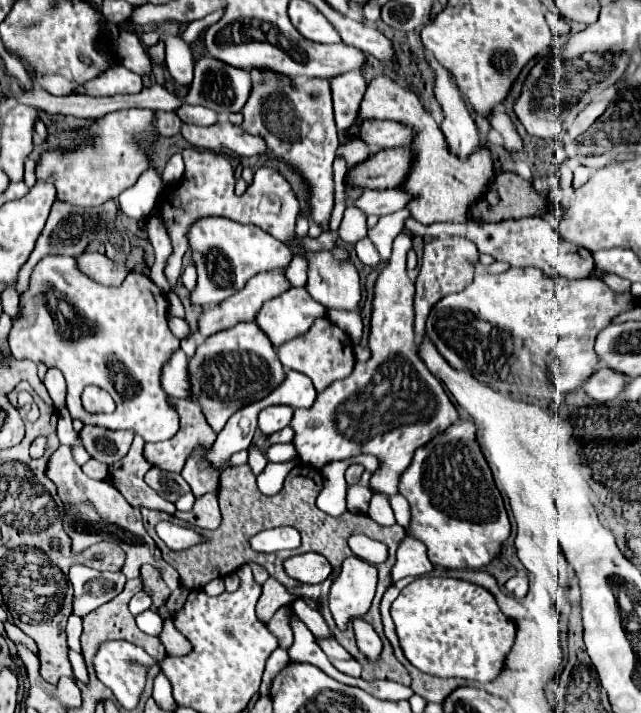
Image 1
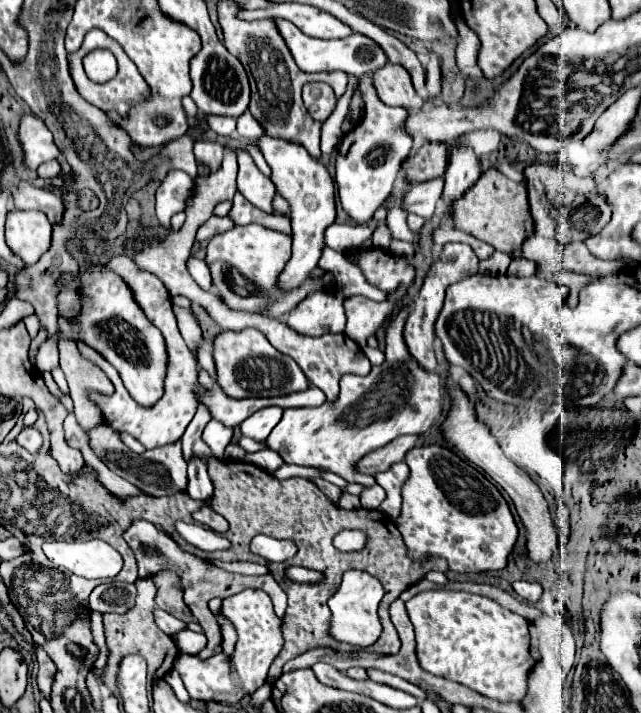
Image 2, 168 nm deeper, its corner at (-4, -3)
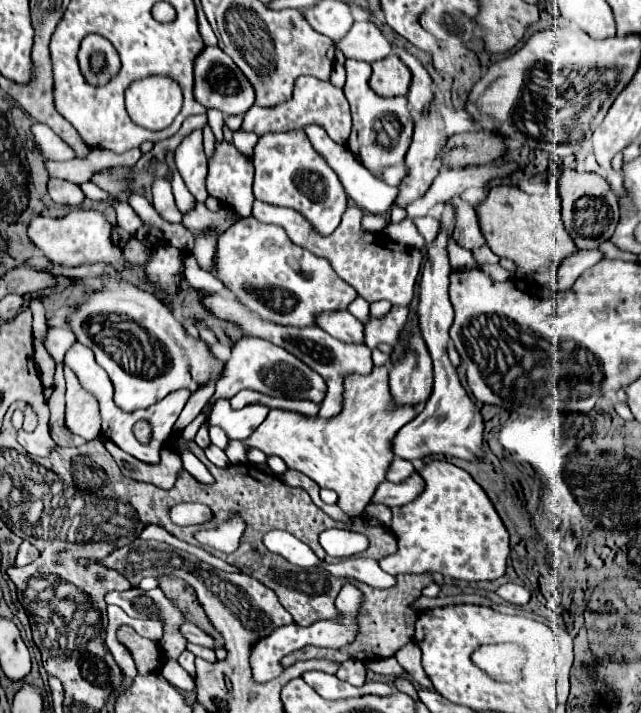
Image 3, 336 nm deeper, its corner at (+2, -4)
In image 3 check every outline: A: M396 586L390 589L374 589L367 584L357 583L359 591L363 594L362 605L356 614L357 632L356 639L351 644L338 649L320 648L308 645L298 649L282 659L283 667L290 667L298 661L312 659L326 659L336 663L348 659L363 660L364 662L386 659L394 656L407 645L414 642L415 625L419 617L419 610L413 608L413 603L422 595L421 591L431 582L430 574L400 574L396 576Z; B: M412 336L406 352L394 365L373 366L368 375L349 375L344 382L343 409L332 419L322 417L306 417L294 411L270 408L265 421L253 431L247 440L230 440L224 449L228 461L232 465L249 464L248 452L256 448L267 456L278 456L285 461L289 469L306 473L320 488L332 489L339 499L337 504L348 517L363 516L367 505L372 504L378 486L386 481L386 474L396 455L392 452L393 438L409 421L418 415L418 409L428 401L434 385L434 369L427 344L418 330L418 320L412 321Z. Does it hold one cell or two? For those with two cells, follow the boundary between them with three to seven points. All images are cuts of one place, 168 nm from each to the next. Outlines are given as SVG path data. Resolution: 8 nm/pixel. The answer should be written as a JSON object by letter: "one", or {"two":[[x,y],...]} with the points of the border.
{"A":"one","B":{"two":[[390,367],[387,381],[392,402],[396,405],[409,404],[417,409]]}}

